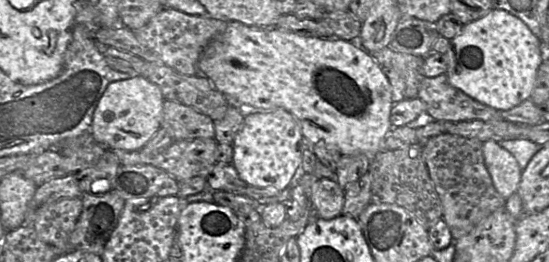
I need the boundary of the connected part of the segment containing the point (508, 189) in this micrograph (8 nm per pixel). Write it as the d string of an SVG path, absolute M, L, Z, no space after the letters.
M483 142L483 156L493 184L499 194L508 199L517 192L523 170L516 158L498 142Z

